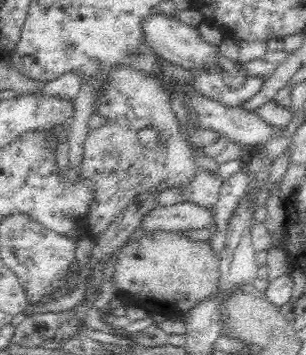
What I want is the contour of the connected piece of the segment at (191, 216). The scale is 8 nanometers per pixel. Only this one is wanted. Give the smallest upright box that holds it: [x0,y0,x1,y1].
[143,201,215,233]

